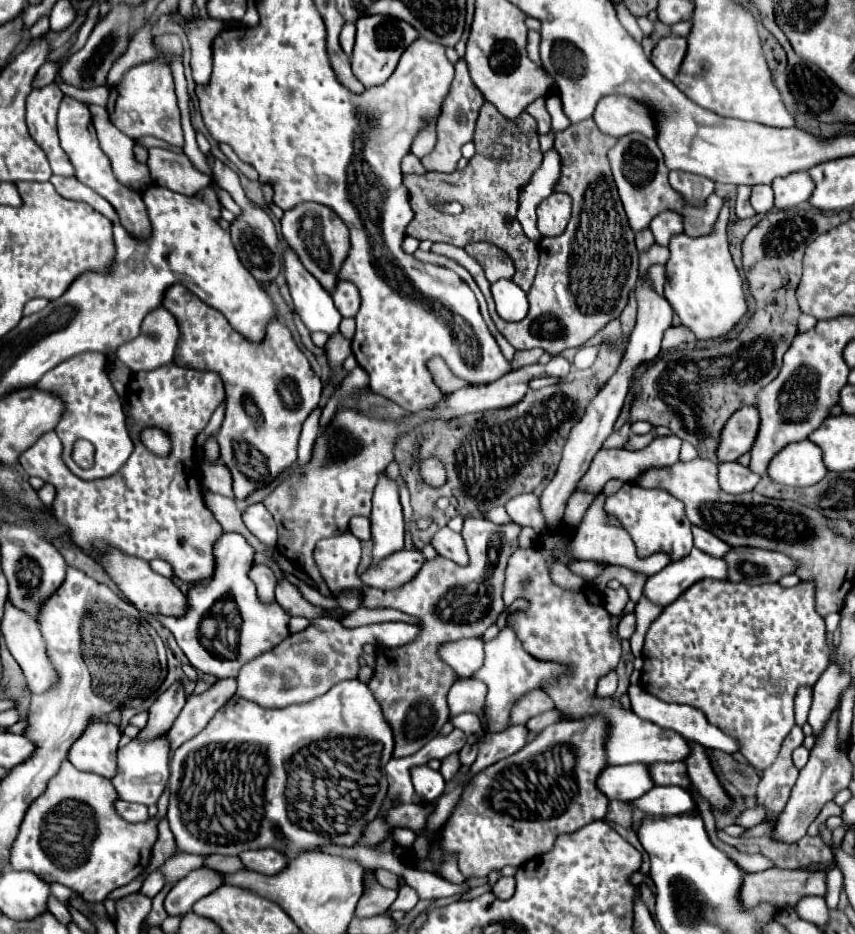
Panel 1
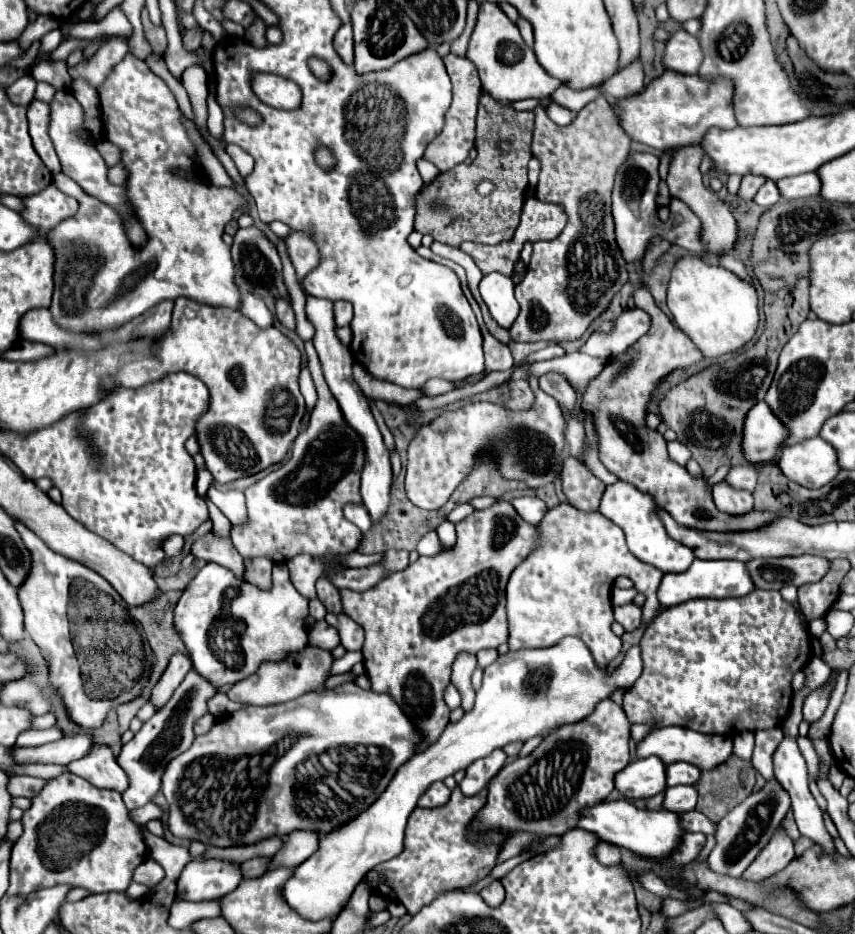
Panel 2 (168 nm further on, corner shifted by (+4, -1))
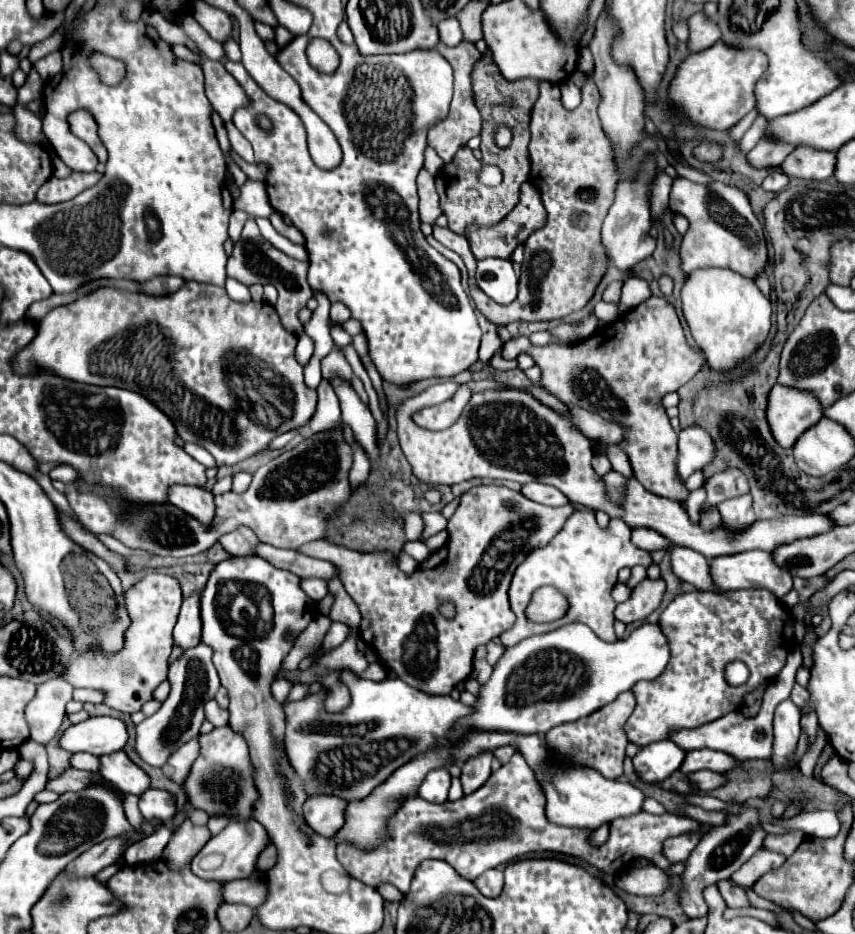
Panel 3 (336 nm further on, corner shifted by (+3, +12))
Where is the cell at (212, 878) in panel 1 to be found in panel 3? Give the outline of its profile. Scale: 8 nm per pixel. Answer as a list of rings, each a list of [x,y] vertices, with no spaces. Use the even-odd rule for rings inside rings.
[[[254,819],[232,821],[222,833],[212,837],[198,851],[198,855],[192,859],[192,871],[194,871],[194,875],[198,875],[206,881],[208,879],[210,881],[214,881],[214,879],[234,881],[238,877],[250,877],[250,873],[254,873],[254,869],[256,869],[258,855],[266,849],[268,843],[270,843],[270,835],[258,821],[254,821]]]

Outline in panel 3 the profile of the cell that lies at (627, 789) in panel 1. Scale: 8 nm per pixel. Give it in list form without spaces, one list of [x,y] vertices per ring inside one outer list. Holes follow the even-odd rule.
[[[660,741],[640,749],[632,763],[644,783],[662,783],[676,769],[680,769],[684,757],[686,751],[680,749],[674,741]]]

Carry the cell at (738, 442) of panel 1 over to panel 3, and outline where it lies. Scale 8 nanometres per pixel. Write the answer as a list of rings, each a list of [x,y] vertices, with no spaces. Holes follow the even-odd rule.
[[[774,385],[766,417],[774,439],[782,447],[794,447],[798,437],[824,417],[824,407],[810,391]]]

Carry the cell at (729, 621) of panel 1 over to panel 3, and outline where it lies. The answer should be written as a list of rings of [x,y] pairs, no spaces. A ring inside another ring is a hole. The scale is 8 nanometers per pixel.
[[[766,589],[720,595],[690,591],[678,595],[660,617],[660,627],[672,647],[670,665],[662,677],[634,685],[636,709],[624,725],[628,741],[646,747],[668,739],[672,731],[696,729],[730,711],[738,711],[746,693],[762,681],[776,679],[784,667],[788,651],[796,645],[790,621],[790,613]],[[736,659],[748,665],[750,677],[744,685],[732,687],[724,679],[724,667]]]

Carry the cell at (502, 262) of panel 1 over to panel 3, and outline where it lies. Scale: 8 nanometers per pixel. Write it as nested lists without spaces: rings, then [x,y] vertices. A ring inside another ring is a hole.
[[[522,183],[520,187],[520,201],[514,207],[514,211],[510,211],[500,223],[492,225],[492,227],[478,227],[478,225],[468,225],[466,227],[466,239],[470,241],[472,253],[476,259],[486,259],[486,257],[502,257],[508,259],[512,255],[512,251],[522,245],[536,229],[542,229],[546,223],[546,211],[544,205],[540,201],[540,193],[532,183]]]

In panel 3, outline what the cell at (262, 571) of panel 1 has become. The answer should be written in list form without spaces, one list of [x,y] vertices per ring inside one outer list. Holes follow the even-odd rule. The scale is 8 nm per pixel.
[[[172,485],[168,489],[168,501],[192,517],[198,517],[202,523],[210,523],[214,519],[214,497],[206,489],[198,489],[194,485]]]

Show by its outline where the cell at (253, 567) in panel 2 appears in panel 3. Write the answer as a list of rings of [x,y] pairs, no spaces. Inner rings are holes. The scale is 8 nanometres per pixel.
[[[242,525],[242,527],[234,529],[228,535],[222,535],[220,537],[220,543],[232,555],[252,555],[252,549],[258,543],[258,539],[254,537],[254,533],[250,529],[246,529]]]

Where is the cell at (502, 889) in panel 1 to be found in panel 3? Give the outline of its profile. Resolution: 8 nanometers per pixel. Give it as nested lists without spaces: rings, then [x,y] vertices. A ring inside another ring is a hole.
[[[490,869],[490,871],[482,873],[474,881],[474,885],[480,889],[482,895],[486,895],[486,897],[498,897],[500,891],[502,891],[502,885],[504,885],[504,875],[498,869]]]

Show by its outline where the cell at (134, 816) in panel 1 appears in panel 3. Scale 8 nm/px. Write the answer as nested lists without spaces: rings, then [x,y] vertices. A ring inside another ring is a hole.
[[[148,789],[146,793],[140,795],[140,813],[144,815],[144,819],[160,819],[160,821],[168,821],[174,813],[176,813],[176,799],[172,793],[168,791],[160,791],[160,789]]]

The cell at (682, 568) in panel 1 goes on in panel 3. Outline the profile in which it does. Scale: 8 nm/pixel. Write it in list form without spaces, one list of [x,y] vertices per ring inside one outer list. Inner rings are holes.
[[[746,551],[730,557],[718,557],[718,561],[710,561],[710,571],[714,575],[714,583],[722,591],[738,591],[738,589],[768,589],[778,599],[782,599],[792,589],[792,575],[786,569],[780,569],[774,563],[774,555],[766,551]]]

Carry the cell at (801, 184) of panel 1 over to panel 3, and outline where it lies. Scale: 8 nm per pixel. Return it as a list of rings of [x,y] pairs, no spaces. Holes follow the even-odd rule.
[[[800,145],[786,157],[782,169],[790,177],[802,179],[828,179],[836,169],[836,151],[822,151],[810,145]]]

